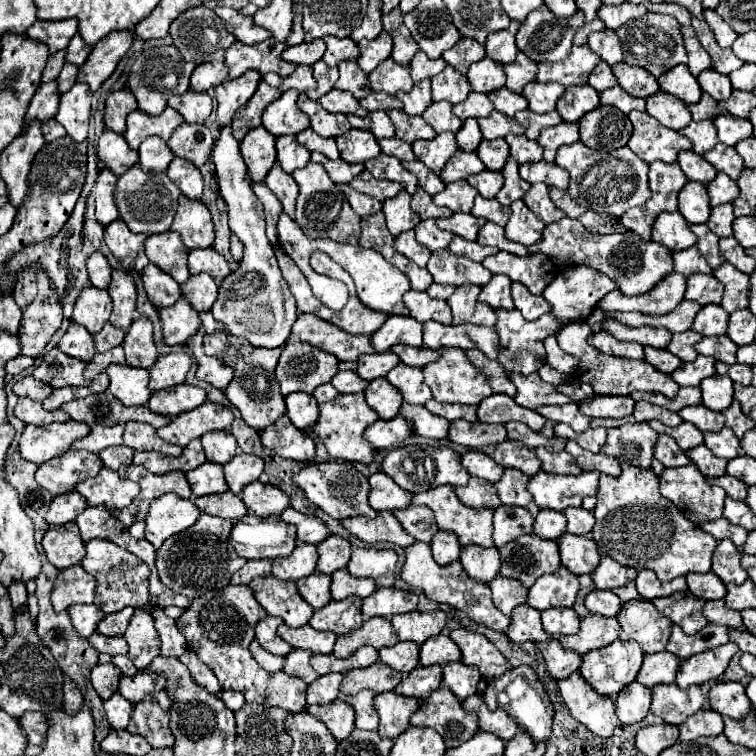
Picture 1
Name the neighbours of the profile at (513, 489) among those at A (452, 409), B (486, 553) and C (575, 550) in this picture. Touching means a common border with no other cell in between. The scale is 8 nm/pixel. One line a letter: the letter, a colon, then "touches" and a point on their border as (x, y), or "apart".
A: apart
B: apart
C: apart

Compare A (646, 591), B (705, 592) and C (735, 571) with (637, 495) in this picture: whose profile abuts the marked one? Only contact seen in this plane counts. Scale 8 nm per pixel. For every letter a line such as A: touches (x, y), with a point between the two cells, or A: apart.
A: touches (657, 575)
B: touches (697, 572)
C: touches (712, 555)

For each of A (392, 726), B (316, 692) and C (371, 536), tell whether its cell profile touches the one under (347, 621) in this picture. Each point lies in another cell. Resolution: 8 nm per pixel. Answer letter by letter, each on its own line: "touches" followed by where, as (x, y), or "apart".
A: apart
B: apart
C: apart

